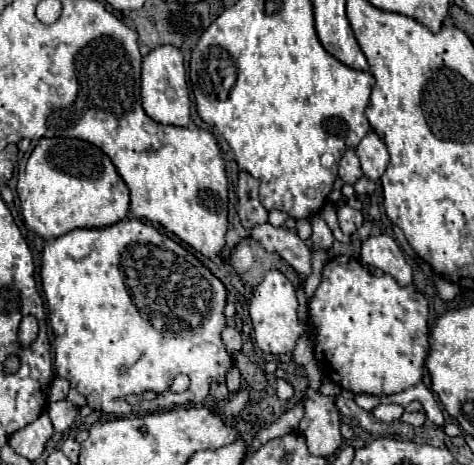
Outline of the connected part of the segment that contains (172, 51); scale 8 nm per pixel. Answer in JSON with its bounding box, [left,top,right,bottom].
[141,45,189,125]

